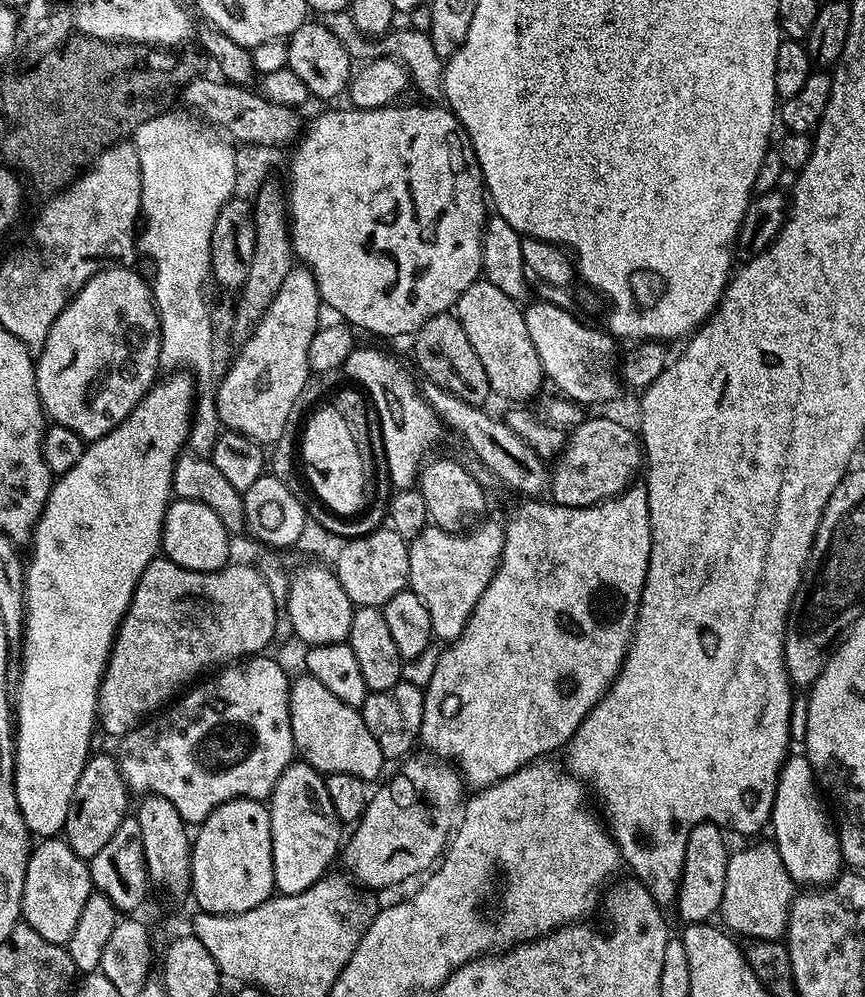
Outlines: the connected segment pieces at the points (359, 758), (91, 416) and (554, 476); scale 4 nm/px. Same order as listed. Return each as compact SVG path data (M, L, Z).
M301 674L291 681L288 690L290 706L290 722L292 737L296 743L296 752L317 772L327 774L350 774L362 778L365 782L379 781L380 771L386 765L386 757L382 754L382 746L370 734L370 726L366 726L363 715L351 708L342 698L334 698L318 678Z
M113 266L104 269L98 275L93 276L71 300L68 305L60 311L60 315L52 321L52 328L48 332L48 338L42 345L40 358L35 361L36 392L40 395L41 409L61 428L69 428L79 434L85 442L95 442L103 436L113 432L123 420L128 419L130 413L140 404L140 399L146 395L148 389L157 383L156 367L162 364L160 359L160 318L156 314L156 303L152 300L152 290L147 279L143 280L138 273L132 272L128 266Z
M588 418L573 427L567 437L567 448L550 472L551 499L568 508L590 508L620 495L635 481L632 479L636 471L641 471L646 460L641 437L633 429L632 432L616 420Z

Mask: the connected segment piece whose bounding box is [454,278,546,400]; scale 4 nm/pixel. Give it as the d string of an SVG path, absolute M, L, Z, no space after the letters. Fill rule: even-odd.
M481 278L456 299L454 315L462 330L466 330L466 338L470 338L470 346L474 346L474 354L478 354L497 397L528 400L543 384L545 386L543 366L526 328L521 305L511 296L502 294L502 290L498 290L498 286L491 284L487 278Z

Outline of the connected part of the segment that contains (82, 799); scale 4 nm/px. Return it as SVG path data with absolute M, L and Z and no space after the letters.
M89 755L88 765L78 778L66 829L69 846L86 861L91 861L92 857L98 854L98 850L102 850L102 846L112 841L118 826L122 826L122 822L129 815L130 789L128 781L120 773L119 759L115 755L96 755Z

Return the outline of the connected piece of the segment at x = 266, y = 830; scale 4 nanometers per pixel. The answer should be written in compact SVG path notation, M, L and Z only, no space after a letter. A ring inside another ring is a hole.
M228 800L224 804L220 804L215 808L204 823L199 825L197 834L194 836L194 843L192 845L192 887L190 889L191 895L196 895L196 908L202 912L215 912L217 916L237 916L240 912L246 910L254 910L260 904L264 904L273 895L276 883L274 882L274 862L272 861L272 823L270 822L270 814L268 808L265 807L261 801L258 800Z

